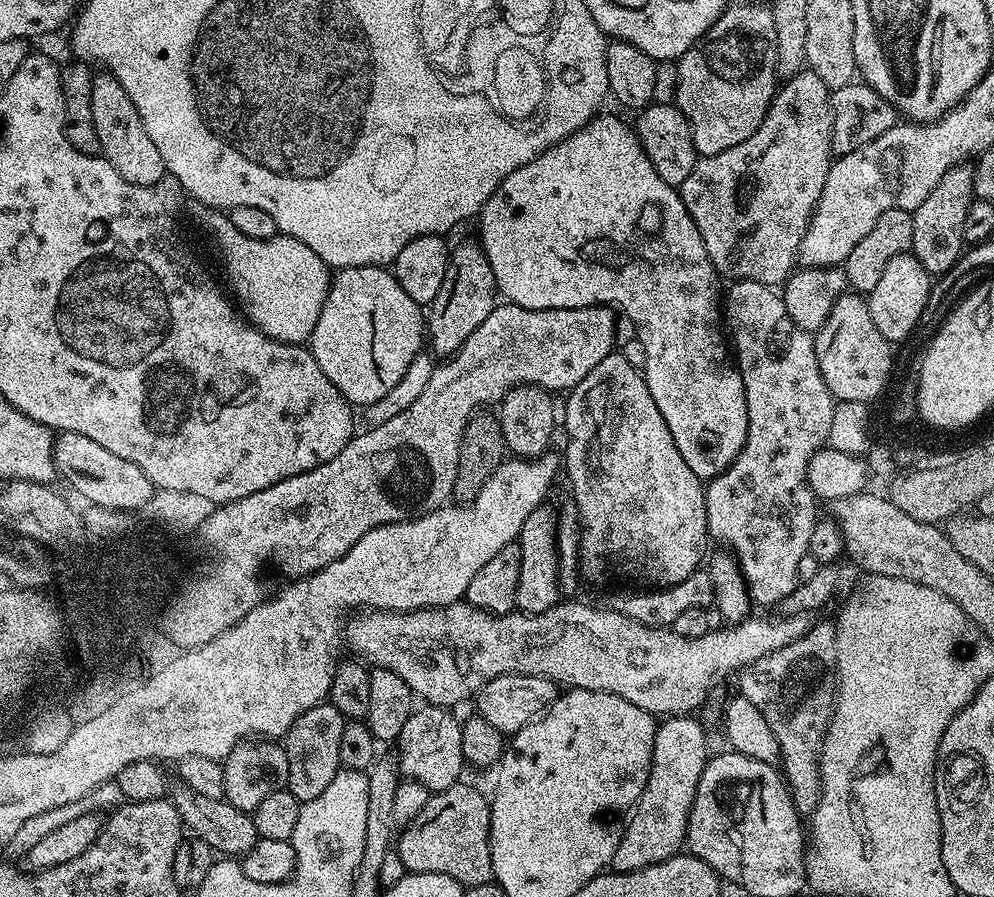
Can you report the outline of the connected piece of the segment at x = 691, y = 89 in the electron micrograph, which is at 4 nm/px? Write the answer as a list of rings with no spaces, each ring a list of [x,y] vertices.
[[[729,3],[724,9],[724,13],[717,18],[714,26],[710,26],[710,30],[700,39],[694,46],[690,46],[690,50],[686,50],[686,54],[682,54],[676,68],[676,97],[674,103],[676,107],[682,110],[682,114],[686,118],[686,122],[690,126],[690,134],[694,138],[694,146],[700,156],[713,156],[714,154],[722,154],[722,150],[730,150],[734,146],[738,146],[738,142],[746,142],[746,138],[750,138],[754,134],[754,130],[758,130],[758,126],[762,126],[762,118],[768,112],[768,108],[772,104],[772,97],[778,91],[778,77],[776,74],[776,31],[774,30],[774,14],[771,7],[760,4],[736,4]]]

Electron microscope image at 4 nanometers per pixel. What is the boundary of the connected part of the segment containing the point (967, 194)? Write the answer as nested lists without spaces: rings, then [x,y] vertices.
[[[967,163],[956,164],[942,178],[938,178],[938,186],[926,194],[926,202],[918,206],[912,213],[914,222],[914,238],[911,253],[922,262],[922,266],[930,274],[943,274],[951,271],[966,245],[962,238],[962,226],[966,219],[966,210],[970,210],[970,202],[976,196],[974,190],[973,169]]]

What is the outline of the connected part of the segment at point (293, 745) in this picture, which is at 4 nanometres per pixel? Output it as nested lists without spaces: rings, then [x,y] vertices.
[[[325,702],[302,713],[290,726],[290,730],[284,733],[284,753],[290,762],[286,788],[294,794],[294,798],[302,802],[313,800],[318,798],[318,794],[322,794],[322,790],[326,790],[326,786],[330,786],[330,782],[334,782],[341,769],[338,750],[345,723],[346,717],[331,702]]]

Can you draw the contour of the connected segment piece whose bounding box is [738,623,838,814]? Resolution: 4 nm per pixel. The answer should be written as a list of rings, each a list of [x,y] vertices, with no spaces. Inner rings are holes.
[[[831,623],[809,627],[802,638],[774,654],[766,654],[739,673],[739,695],[744,696],[766,718],[767,725],[778,740],[779,767],[796,804],[797,812],[810,814],[820,801],[820,751],[824,735],[836,707],[838,681],[836,679],[836,630]]]

